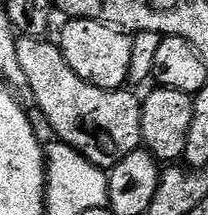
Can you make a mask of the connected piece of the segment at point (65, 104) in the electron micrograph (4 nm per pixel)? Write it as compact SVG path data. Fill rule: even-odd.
M25 36L16 41L20 68L24 68L24 76L28 76L29 97L34 97L39 112L54 129L53 137L57 141L68 144L92 164L109 172L116 164L120 164L120 160L124 160L124 156L136 152L142 146L142 103L139 95L134 95L137 93L130 88L105 90L80 80L80 76L68 68L68 60L64 60L61 45L57 41L50 41Z

